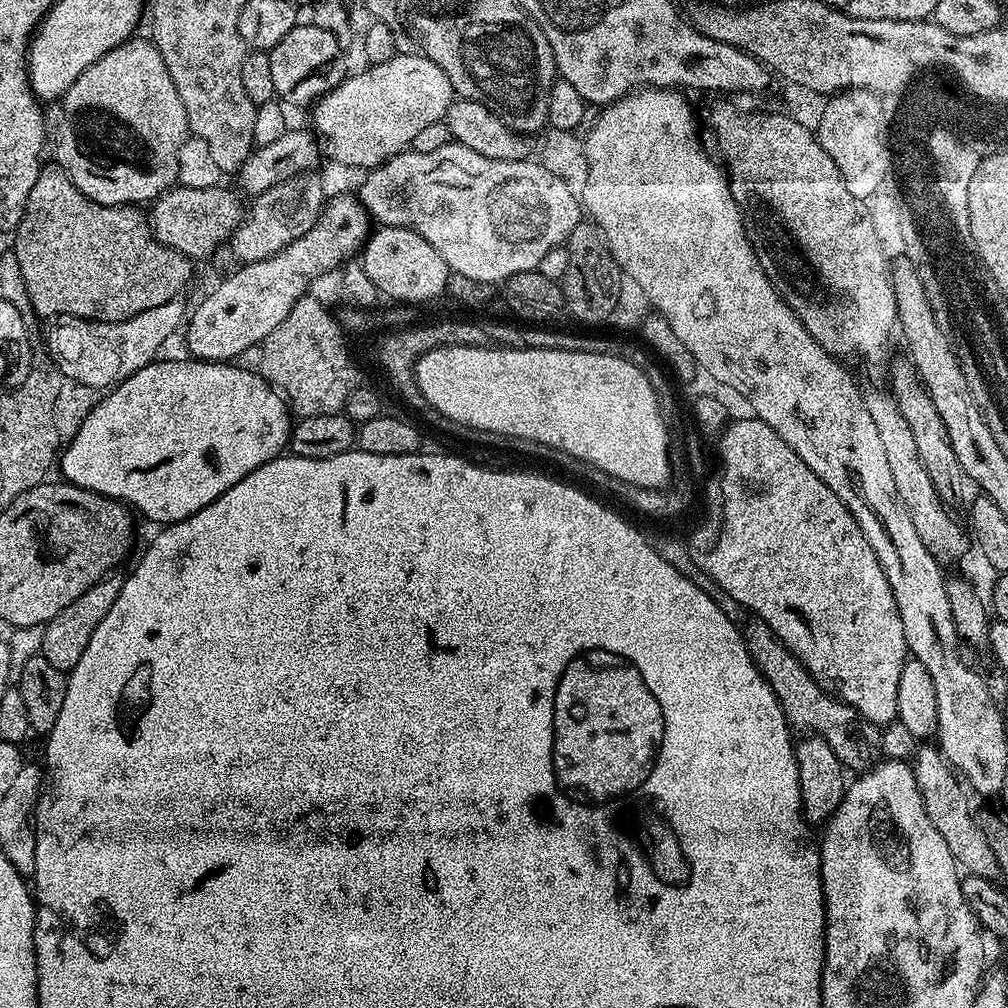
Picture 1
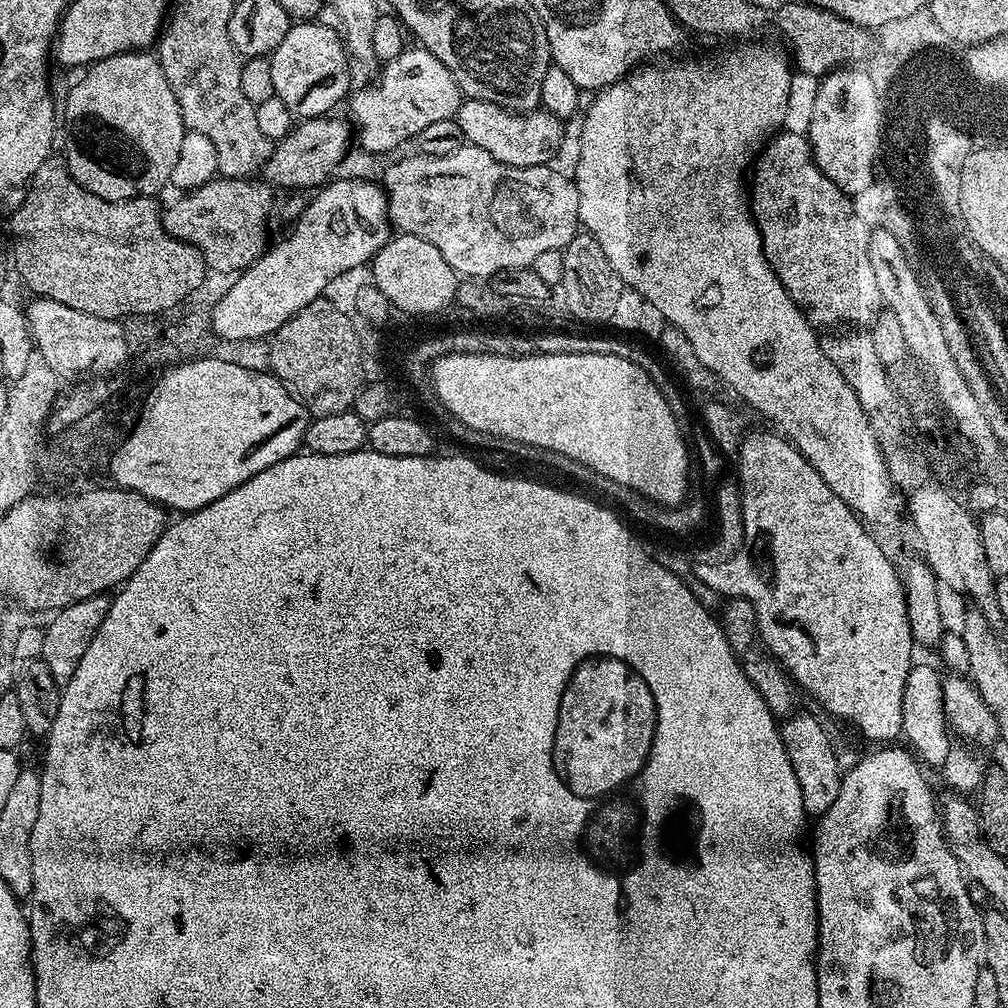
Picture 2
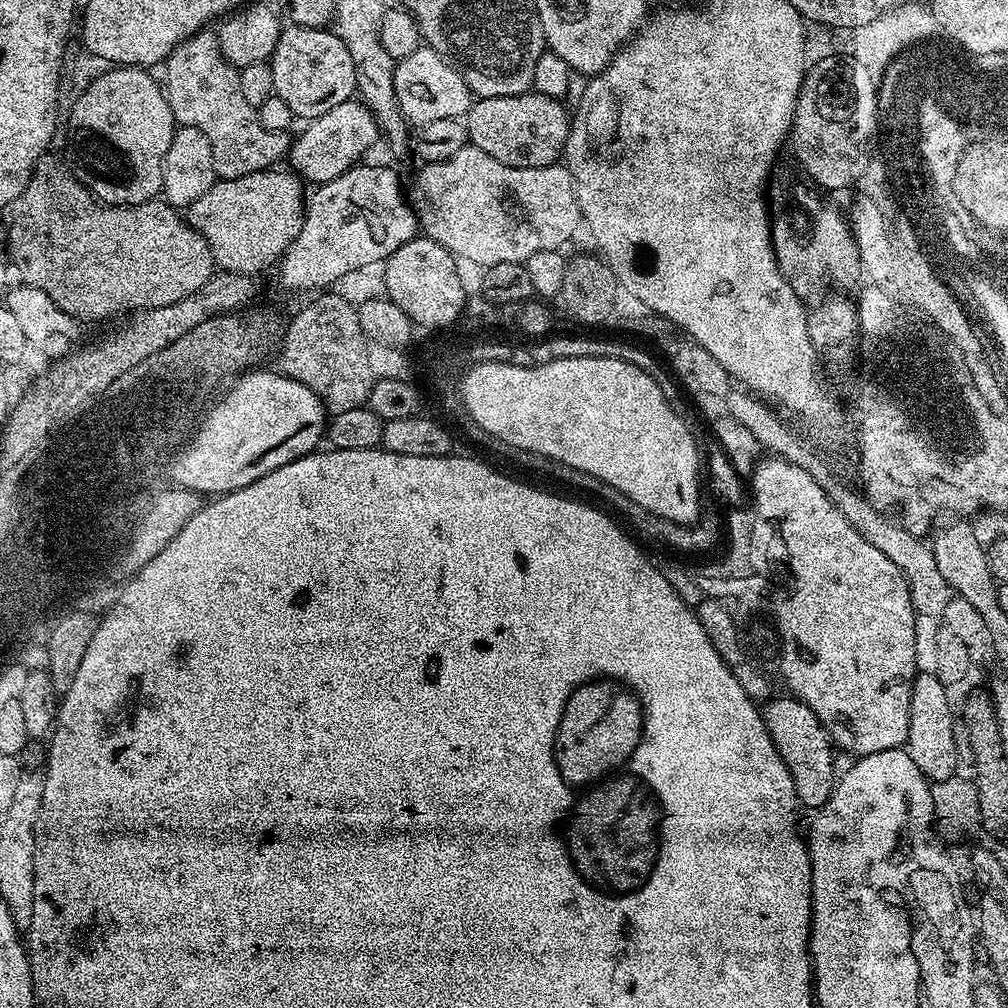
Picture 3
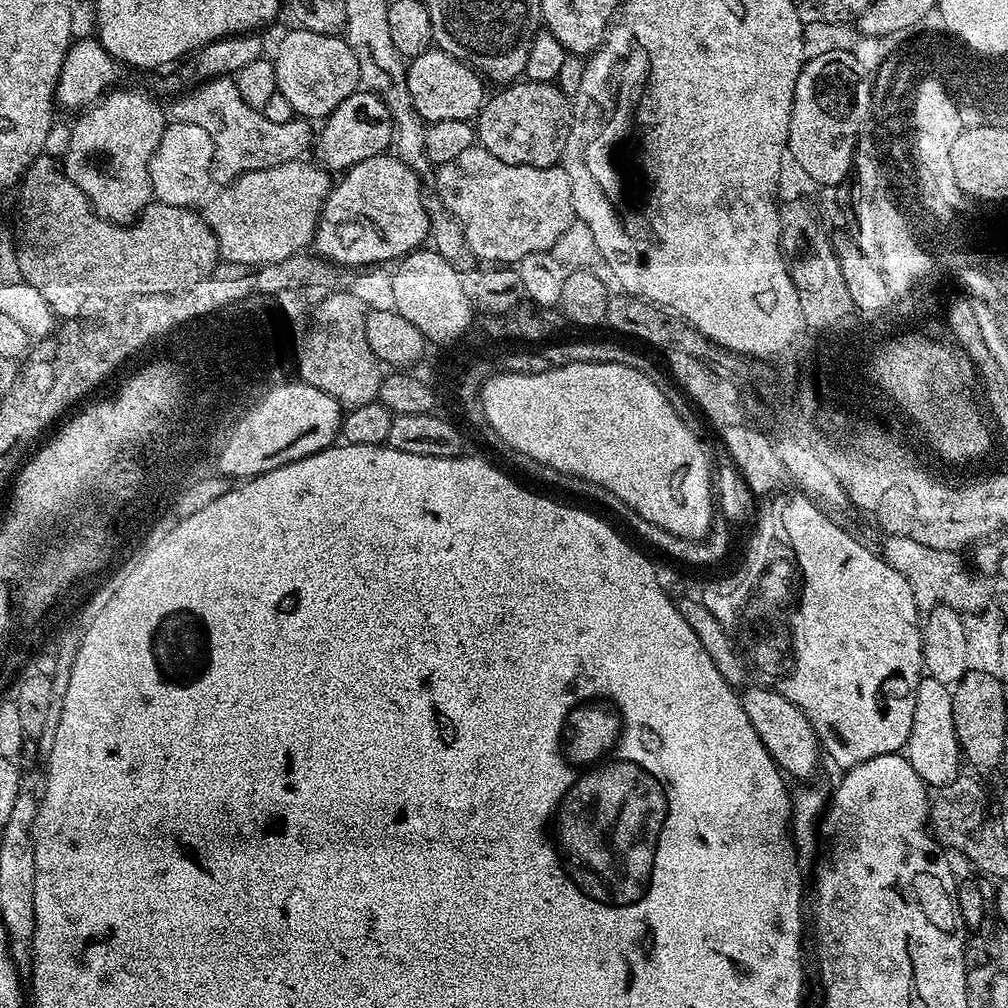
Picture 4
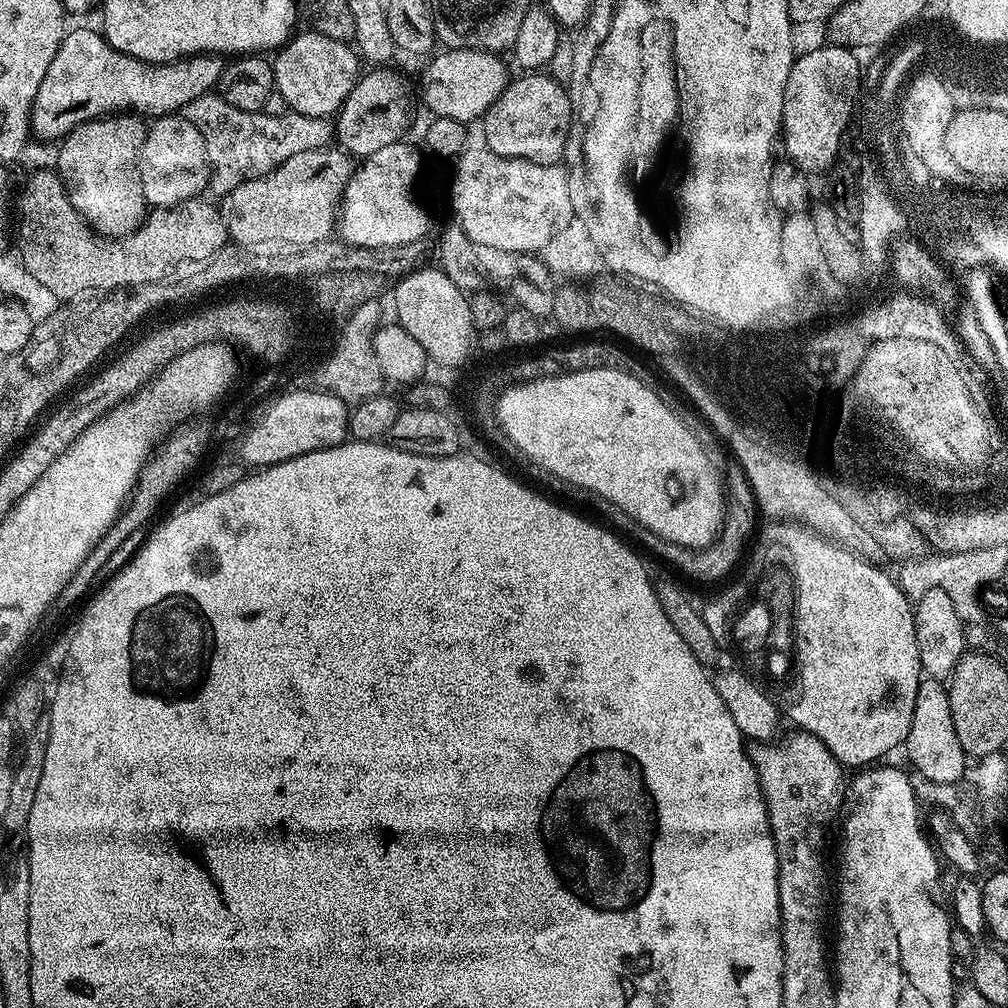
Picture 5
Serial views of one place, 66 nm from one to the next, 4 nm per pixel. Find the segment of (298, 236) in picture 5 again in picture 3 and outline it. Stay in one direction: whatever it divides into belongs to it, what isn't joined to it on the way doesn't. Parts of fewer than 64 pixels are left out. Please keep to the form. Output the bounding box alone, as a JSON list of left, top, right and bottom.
[187,171,306,274]

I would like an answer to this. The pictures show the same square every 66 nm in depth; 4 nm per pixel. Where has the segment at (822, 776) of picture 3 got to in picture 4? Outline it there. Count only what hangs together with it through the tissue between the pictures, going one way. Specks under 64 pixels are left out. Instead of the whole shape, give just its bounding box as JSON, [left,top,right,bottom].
[742,688,822,782]

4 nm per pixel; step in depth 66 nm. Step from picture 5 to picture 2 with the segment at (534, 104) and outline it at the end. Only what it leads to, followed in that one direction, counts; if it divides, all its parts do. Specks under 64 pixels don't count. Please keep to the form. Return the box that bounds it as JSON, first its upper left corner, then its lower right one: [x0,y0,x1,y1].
[454,99,562,168]

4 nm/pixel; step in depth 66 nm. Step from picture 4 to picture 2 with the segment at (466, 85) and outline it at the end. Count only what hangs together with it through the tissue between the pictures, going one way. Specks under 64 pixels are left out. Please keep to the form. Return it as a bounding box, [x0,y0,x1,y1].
[347,46,462,154]

